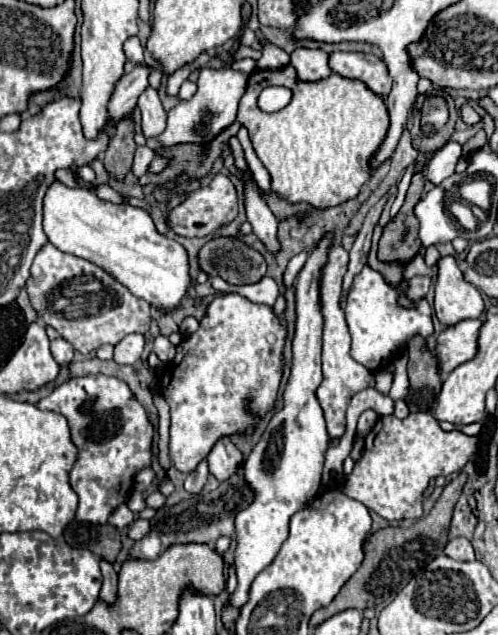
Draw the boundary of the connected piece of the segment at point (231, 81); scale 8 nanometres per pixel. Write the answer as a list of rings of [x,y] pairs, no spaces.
[[[201,69],[197,79],[197,93],[189,101],[181,101],[167,113],[167,129],[161,137],[147,139],[147,147],[159,149],[173,143],[201,143],[208,145],[223,127],[229,127],[235,121],[237,103],[245,93],[247,75],[233,69]]]

